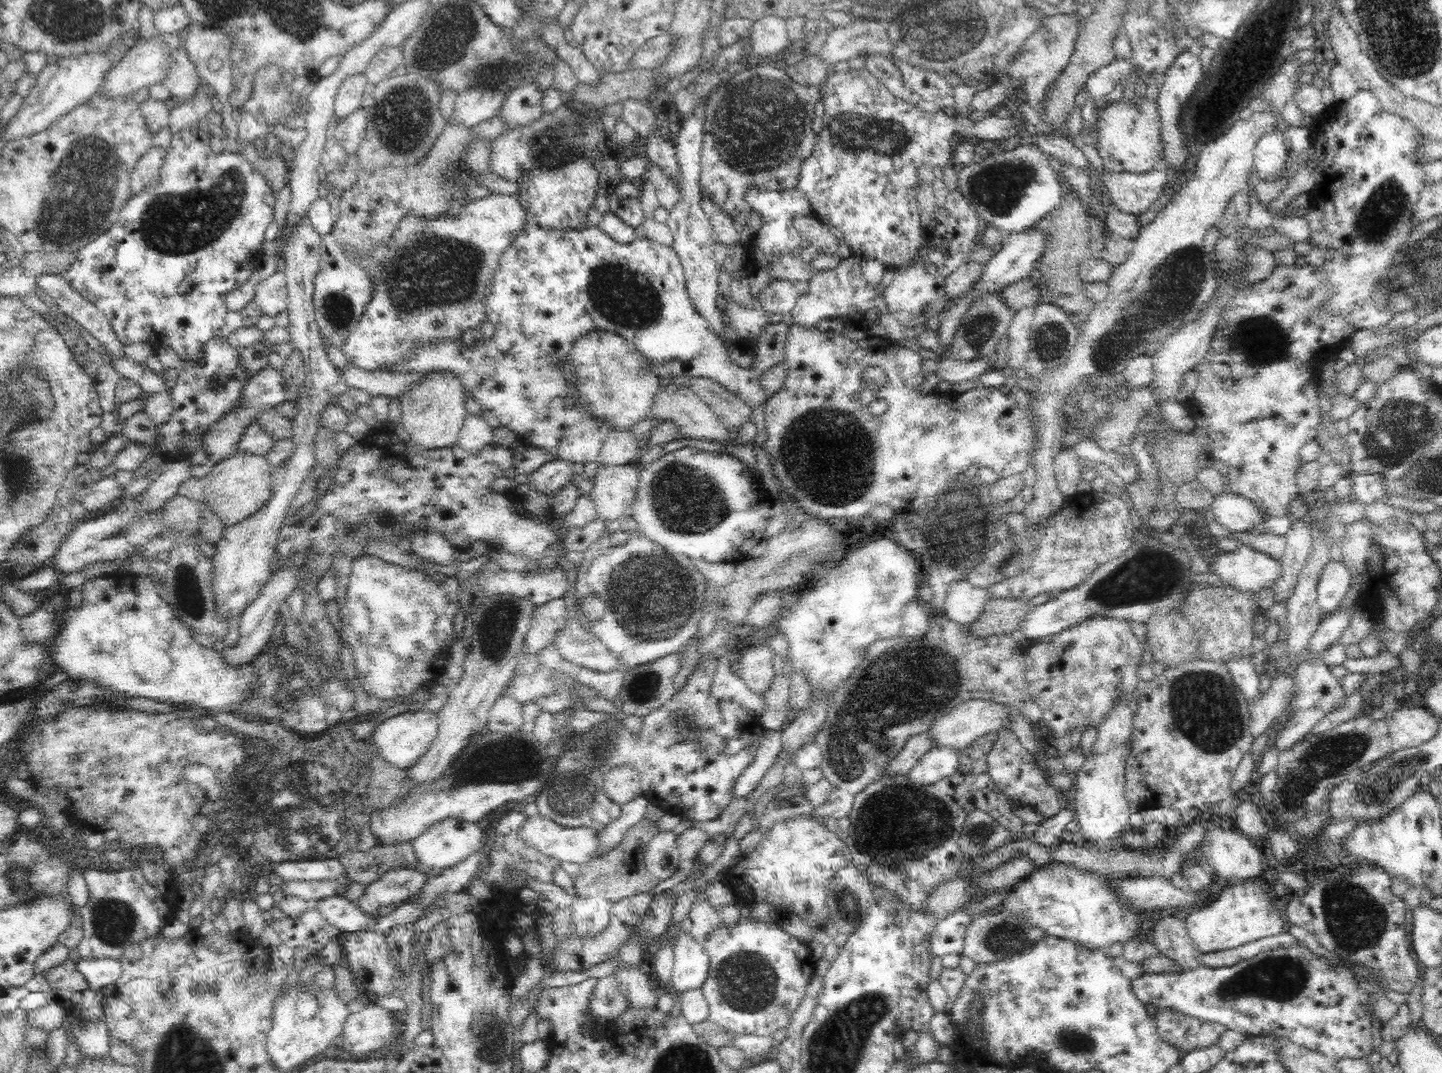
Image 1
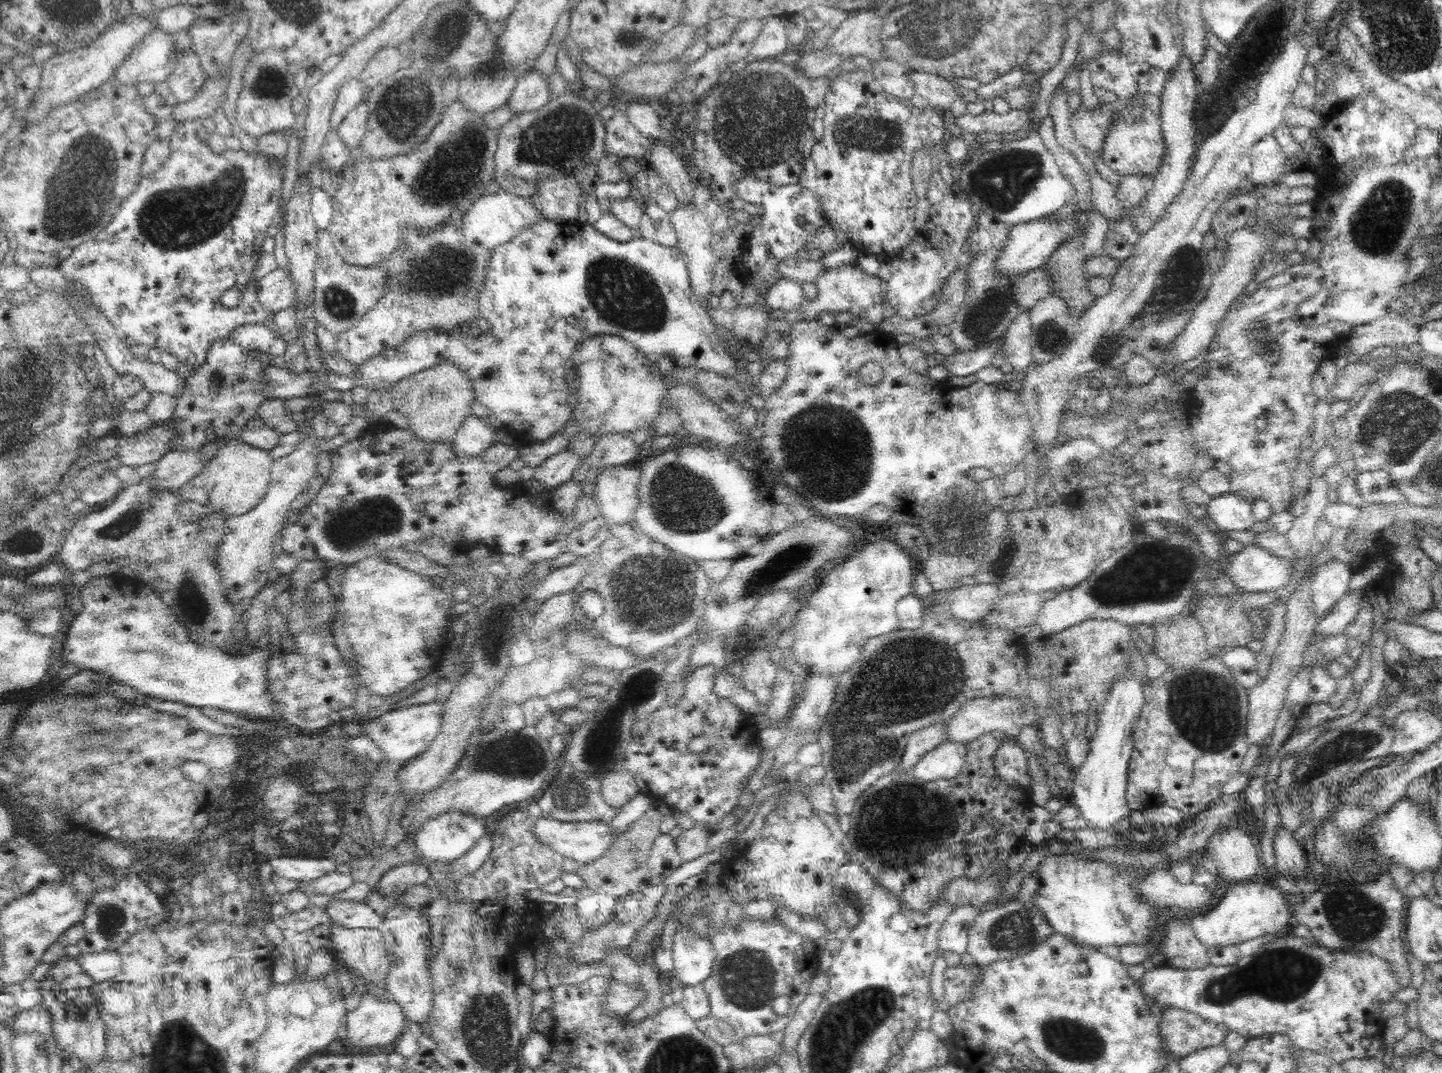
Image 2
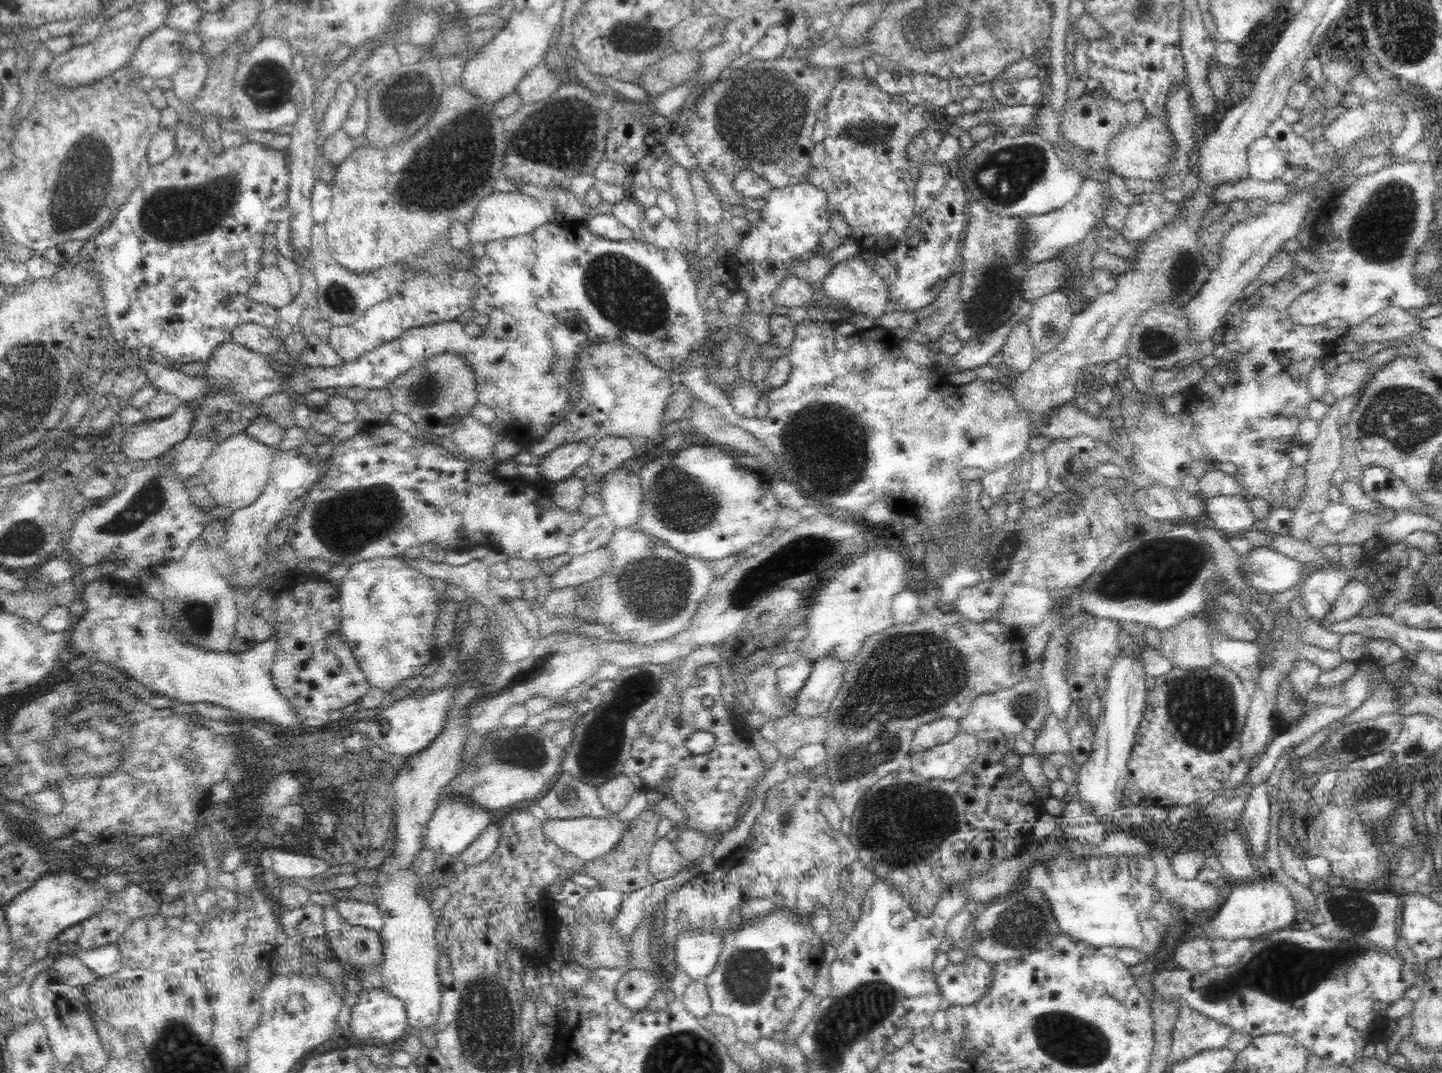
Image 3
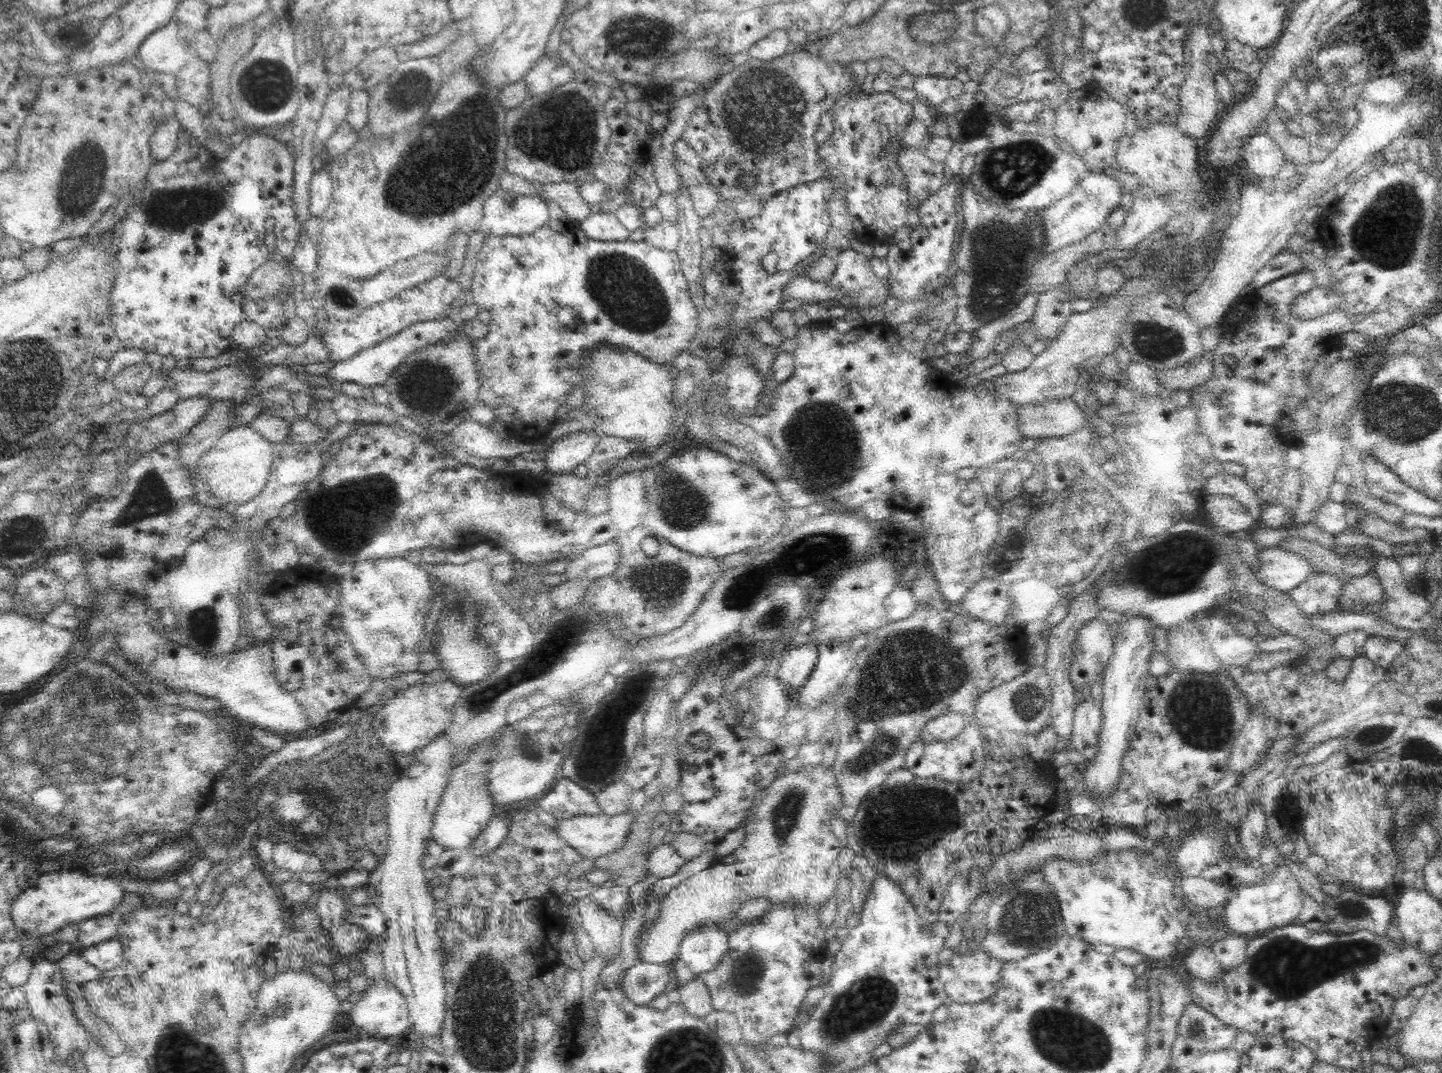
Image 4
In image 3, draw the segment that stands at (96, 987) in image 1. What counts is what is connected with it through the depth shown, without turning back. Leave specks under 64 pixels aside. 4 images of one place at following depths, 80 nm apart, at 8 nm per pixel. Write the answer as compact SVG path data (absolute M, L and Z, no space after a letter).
M117 943L93 948L89 951L80 947L72 947L70 950L78 955L84 965L90 968L90 971L97 977L118 972L118 969L123 965L123 958Z

